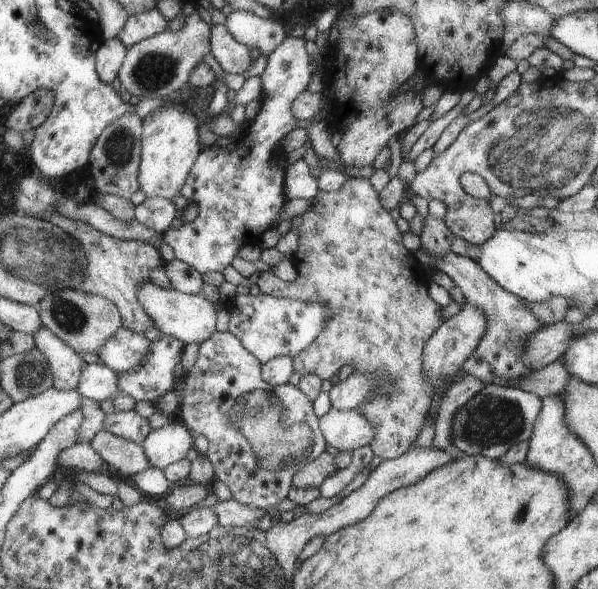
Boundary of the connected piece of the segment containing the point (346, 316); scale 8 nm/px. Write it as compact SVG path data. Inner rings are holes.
M350 177L337 192L326 193L319 190L318 195L310 200L312 206L302 215L293 217L291 220L293 223L292 229L298 228L300 238L298 251L294 256L296 258L297 278L292 280L292 282L282 281L268 269L260 272L257 278L257 284L261 293L265 293L266 295L299 299L302 301L318 299L320 302L324 301L335 312L335 316L327 323L327 326L320 336L318 336L318 338L299 356L293 359L296 373L301 376L316 374L316 376L324 381L338 374L343 366L352 365L354 367L352 374L371 375L372 378L380 377L381 375L389 375L391 377L391 382L393 383L393 389L391 391L377 391L376 389L371 389L365 397L366 401L364 401L359 407L359 410L357 410L371 422L371 426L375 429L375 436L372 438L369 446L372 448L372 451L374 451L375 456L384 460L394 459L404 455L409 448L411 448L412 442L416 439L416 436L419 435L419 429L423 427L425 415L430 410L430 404L434 394L427 379L423 376L423 349L426 347L427 341L431 339L439 327L442 326L444 319L441 317L442 307L436 304L428 294L430 281L426 276L424 265L420 263L415 254L408 250L403 244L403 234L398 230L397 222L394 222L391 212L380 203L379 193L374 190L375 185L376 184L371 182L368 178Z

